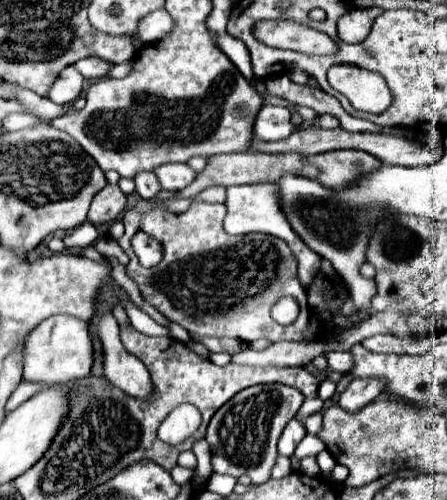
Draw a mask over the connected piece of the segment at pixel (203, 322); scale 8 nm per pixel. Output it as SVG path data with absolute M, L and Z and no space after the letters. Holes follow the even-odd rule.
M139 201L135 207L127 209L123 215L125 233L117 241L121 249L129 255L127 275L137 283L141 297L153 305L161 315L165 315L169 321L185 327L191 333L207 335L207 337L233 337L241 341L255 341L255 339L269 339L269 341L303 341L303 331L307 327L307 297L305 289L297 279L297 261L291 255L291 249L283 239L275 239L271 235L263 233L251 233L233 237L223 231L223 217L227 213L227 207L223 203L207 203L207 201L193 201L191 207L181 213L173 215L163 211L157 201ZM137 229L145 231L147 235L155 237L163 245L163 259L159 265L145 269L141 267L133 247L131 239L137 233ZM283 295L291 295L299 303L299 317L293 325L279 325L271 319L271 307L281 299Z

